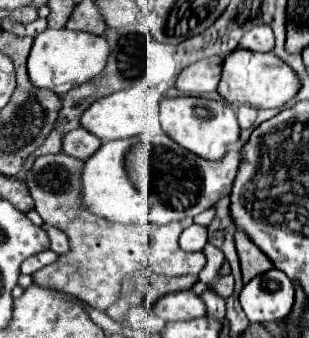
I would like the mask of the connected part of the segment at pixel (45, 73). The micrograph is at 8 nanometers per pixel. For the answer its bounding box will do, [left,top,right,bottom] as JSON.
[27,29,109,95]

